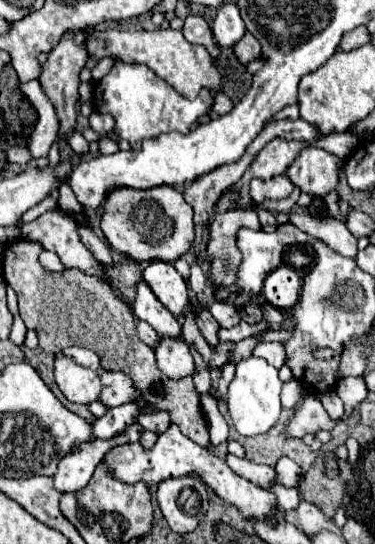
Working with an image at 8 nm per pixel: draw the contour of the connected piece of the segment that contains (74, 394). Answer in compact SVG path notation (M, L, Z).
M69 357L55 359L55 383L61 393L73 403L91 403L99 399L101 381L99 373L73 363Z

